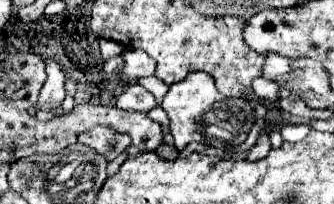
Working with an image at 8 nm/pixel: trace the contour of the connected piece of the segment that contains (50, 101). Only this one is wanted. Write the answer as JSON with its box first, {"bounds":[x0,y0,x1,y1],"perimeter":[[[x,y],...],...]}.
{"bounds":[36,57,66,111],"perimeter":[[[42,57],[42,59],[46,61],[48,79],[46,79],[44,87],[40,89],[40,97],[38,97],[36,107],[42,109],[42,111],[52,111],[58,105],[62,105],[62,101],[66,97],[66,91],[64,91],[64,71],[62,71],[62,67],[54,59],[50,59],[50,57]]]}

